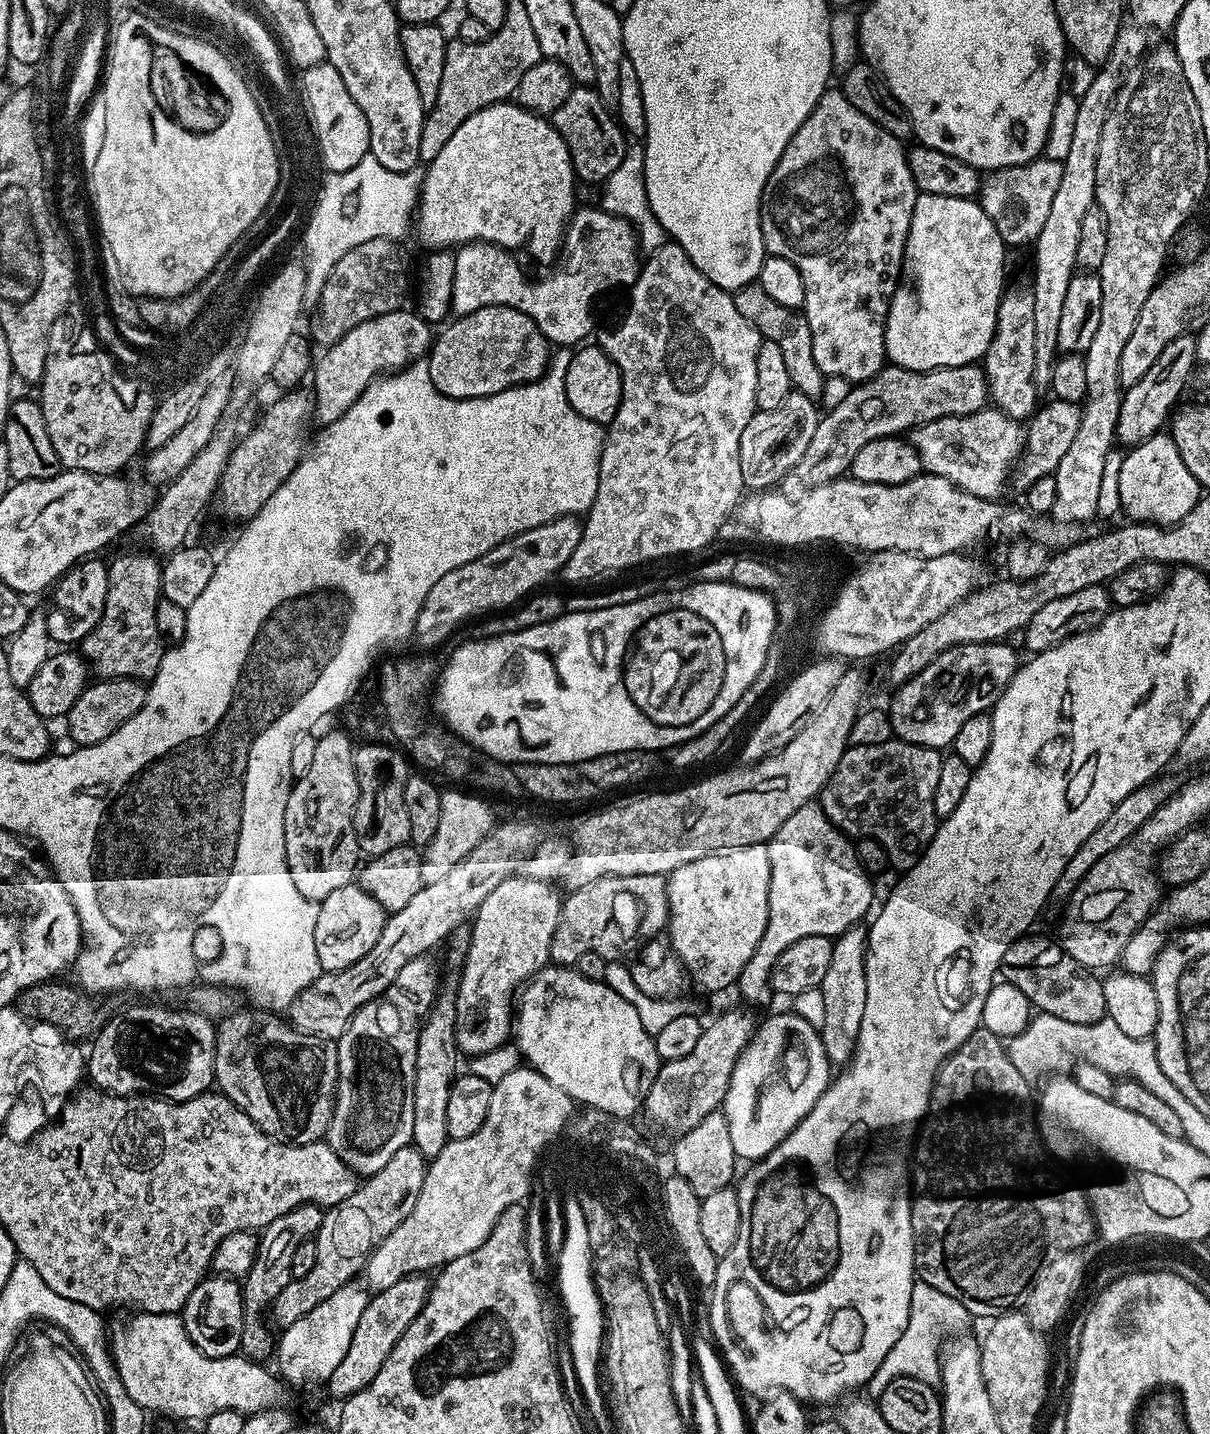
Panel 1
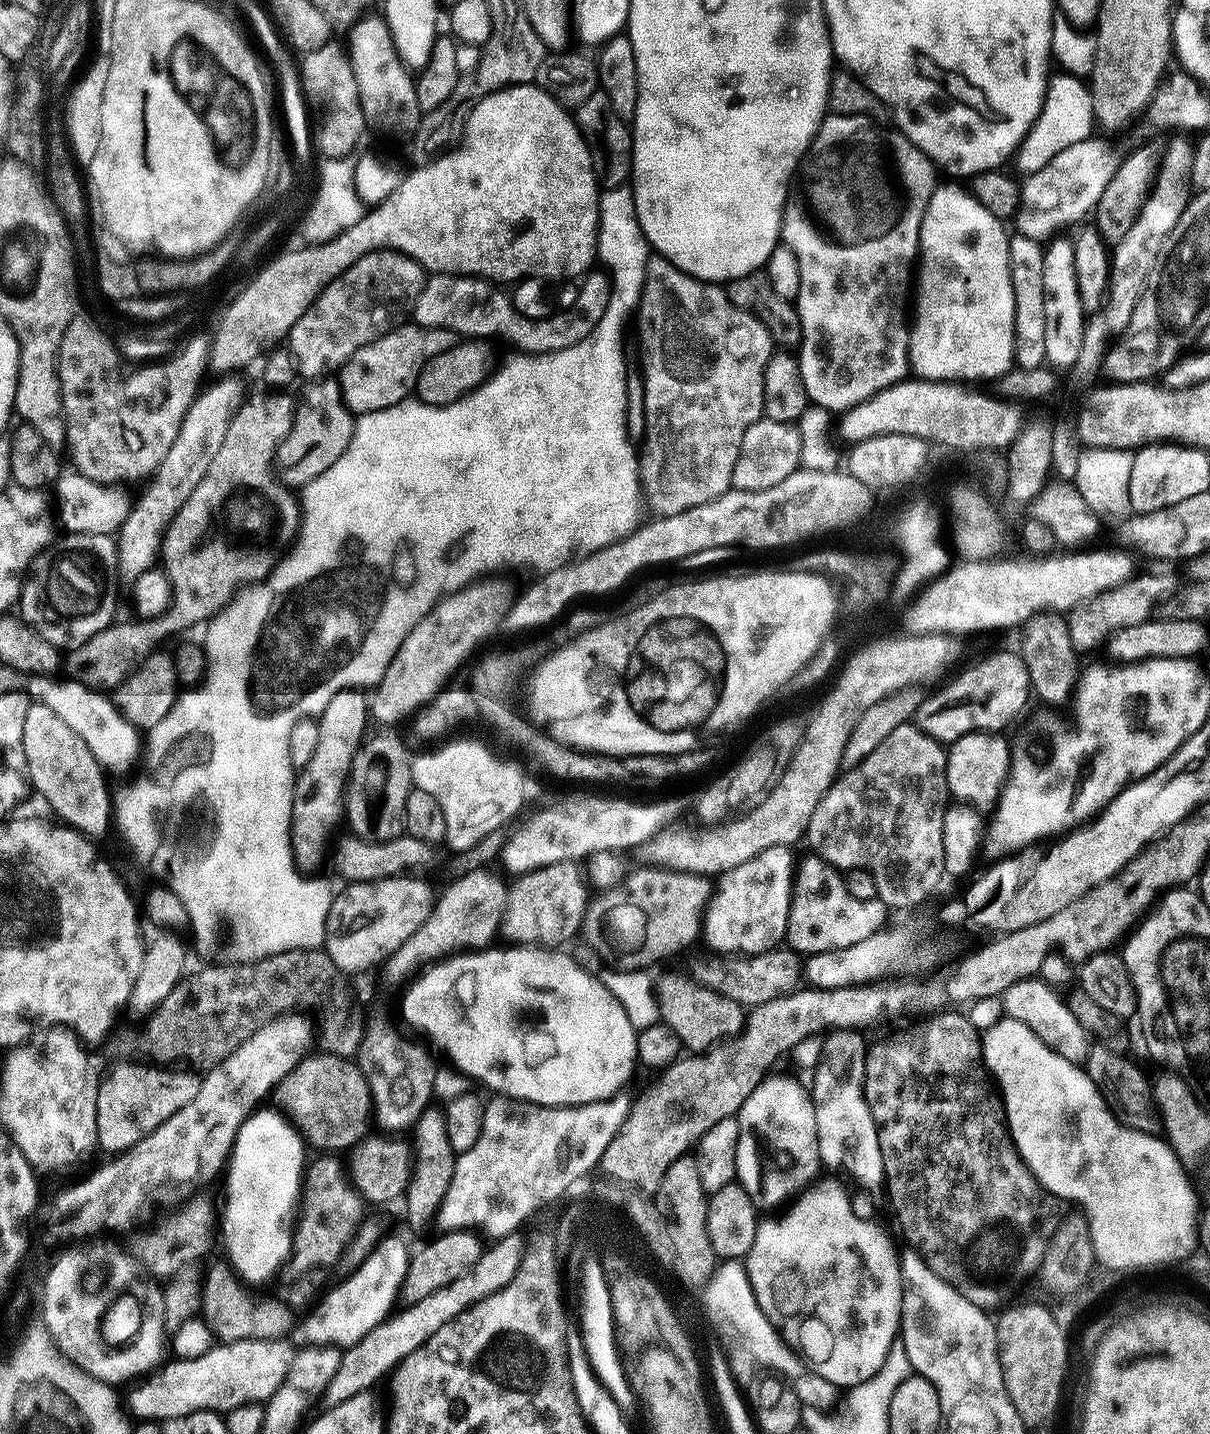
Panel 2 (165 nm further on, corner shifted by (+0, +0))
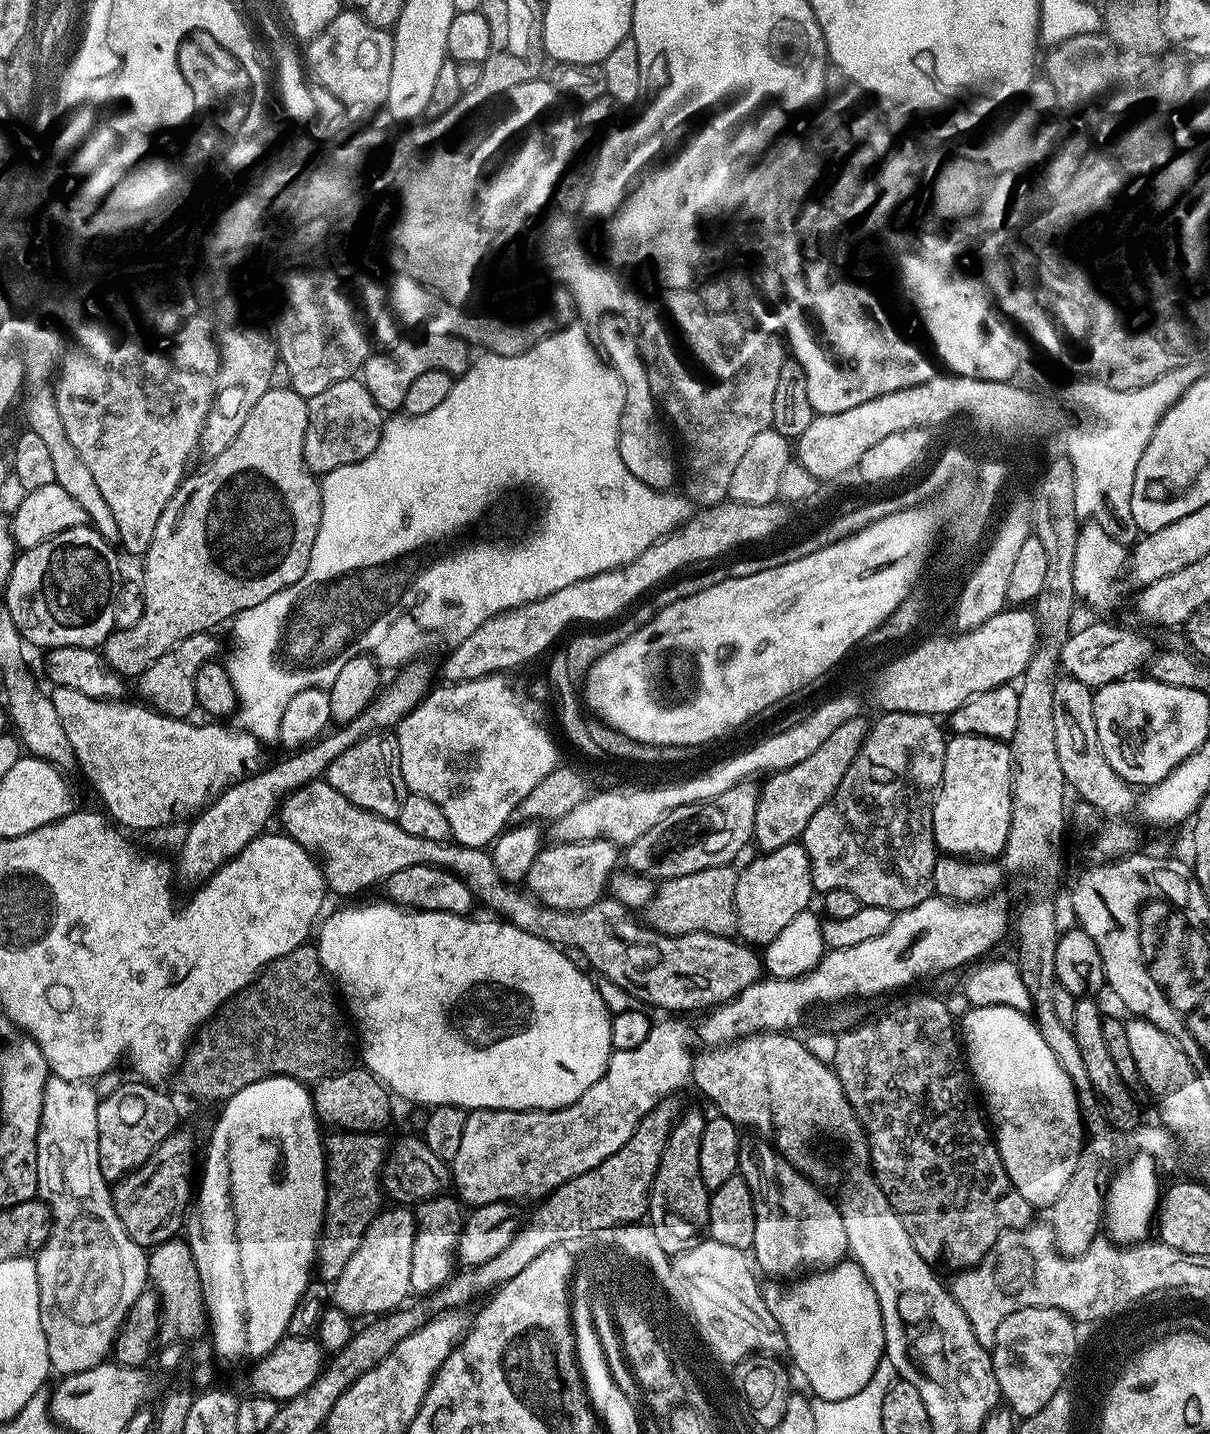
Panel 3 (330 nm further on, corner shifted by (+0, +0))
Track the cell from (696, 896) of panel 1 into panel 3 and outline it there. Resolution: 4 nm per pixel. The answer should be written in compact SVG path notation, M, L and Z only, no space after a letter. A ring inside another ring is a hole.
M793 842L773 852L757 855L757 857L757 860L749 862L745 872L739 873L736 882L736 915L739 935L749 945L763 946L774 942L774 938L778 938L778 934L782 934L782 930L790 926L790 922L794 922L794 918L798 918L798 914L802 914L811 905L808 903L811 902L812 896L814 897L814 889L812 862L803 843Z

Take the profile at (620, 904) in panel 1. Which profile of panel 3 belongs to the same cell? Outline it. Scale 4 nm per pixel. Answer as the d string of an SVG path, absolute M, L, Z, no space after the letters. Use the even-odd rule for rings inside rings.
M732 866L698 870L698 874L682 874L673 880L665 880L657 887L654 898L646 909L647 923L657 932L665 932L667 936L685 936L695 932L705 932L715 936L731 937L738 928L736 915L736 882L737 869Z

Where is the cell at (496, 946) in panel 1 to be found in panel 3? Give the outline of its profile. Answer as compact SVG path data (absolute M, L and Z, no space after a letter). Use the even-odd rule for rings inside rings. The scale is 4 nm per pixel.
M583 840L582 842L552 842L541 847L534 866L526 877L527 887L546 906L554 910L577 912L594 906L605 895L608 879L617 871L616 859L622 852L609 840Z

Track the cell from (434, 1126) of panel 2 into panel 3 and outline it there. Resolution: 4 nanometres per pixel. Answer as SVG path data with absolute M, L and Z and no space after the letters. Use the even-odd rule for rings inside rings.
M445 1194L435 1196L432 1200L424 1200L415 1209L418 1231L414 1242L414 1262L410 1280L412 1282L412 1292L429 1292L435 1294L448 1283L458 1272L458 1253L460 1251L460 1240L464 1236L464 1221L466 1219L466 1208L455 1195Z

